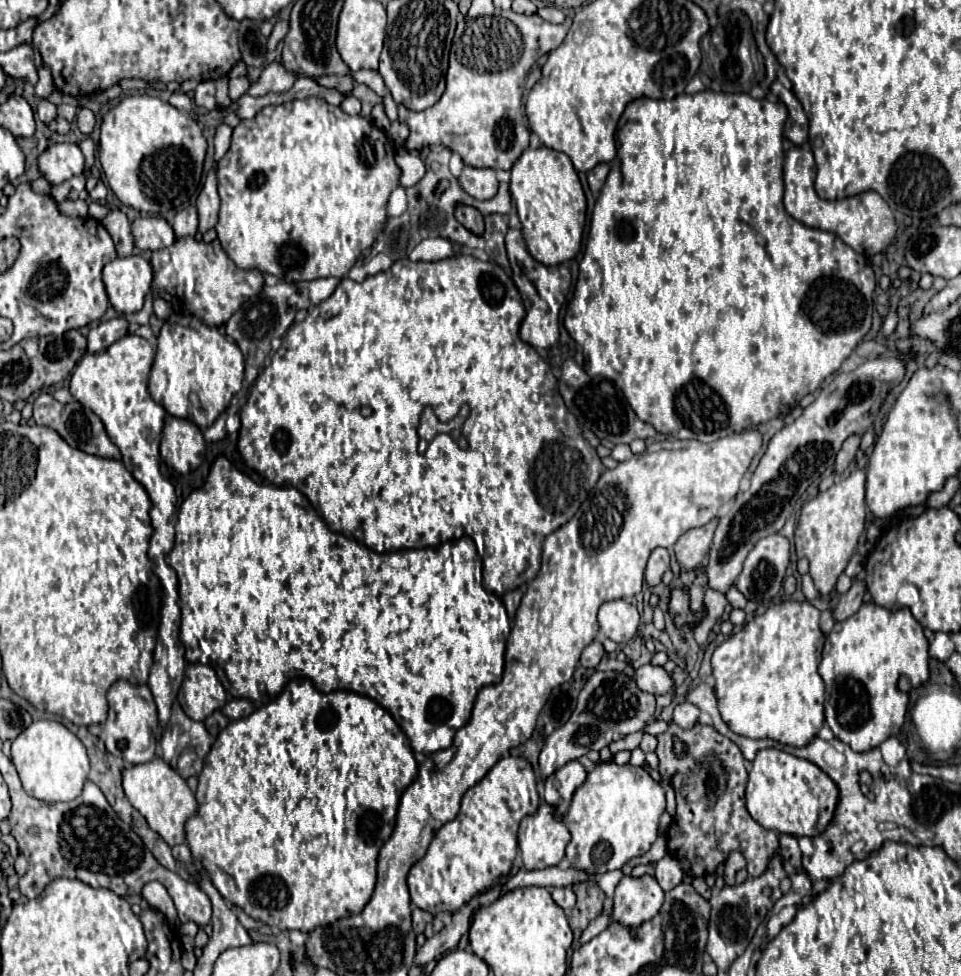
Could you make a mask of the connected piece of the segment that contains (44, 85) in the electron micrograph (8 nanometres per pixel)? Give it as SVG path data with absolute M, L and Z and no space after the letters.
M41 64L40 67L38 67L38 78L38 82L35 85L35 93L38 97L46 99L55 90L55 87L51 71L44 64Z

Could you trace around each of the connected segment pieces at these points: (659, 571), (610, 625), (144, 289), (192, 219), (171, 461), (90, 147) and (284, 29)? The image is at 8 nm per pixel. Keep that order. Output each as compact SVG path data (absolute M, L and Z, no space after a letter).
M656 547L652 553L650 553L650 559L648 559L648 565L646 565L646 581L648 585L658 585L664 571L668 569L670 565L670 551L664 549L664 547Z
M616 599L616 601L606 601L600 607L598 621L600 621L600 631L608 639L616 643L626 643L632 637L636 637L640 615L632 603Z
M140 255L116 257L104 265L102 279L112 307L120 315L128 315L142 309L152 283L152 267Z
M186 207L182 211L176 213L172 229L176 233L176 237L194 237L194 233L198 231L198 213L196 207Z
M178 417L166 419L160 455L168 467L172 467L182 475L196 469L202 463L204 449L206 449L204 437L194 423Z
M90 137L80 143L80 148L85 156L85 171L94 165L95 145Z
M278 19L274 23L274 29L272 29L270 37L268 37L268 49L274 51L276 45L278 45L278 41L282 41L286 37L286 33L288 33L288 21L286 19Z

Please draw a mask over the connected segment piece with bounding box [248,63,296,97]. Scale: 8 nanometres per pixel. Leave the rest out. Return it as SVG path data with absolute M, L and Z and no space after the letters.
M270 63L264 67L260 79L256 83L250 85L248 93L252 97L258 97L258 95L264 95L268 91L274 91L274 93L284 93L288 91L296 81L296 75L288 73L282 63Z

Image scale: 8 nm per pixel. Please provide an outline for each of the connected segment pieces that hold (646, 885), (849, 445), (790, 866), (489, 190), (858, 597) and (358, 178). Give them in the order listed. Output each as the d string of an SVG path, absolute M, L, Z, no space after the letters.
M624 875L616 885L612 919L626 927L638 927L652 919L660 911L662 903L664 891L652 875Z
M852 435L852 437L848 437L844 441L844 445L842 445L842 449L840 449L838 457L836 457L836 473L842 473L852 463L852 459L854 459L854 455L858 451L860 439L862 439L860 435Z
M780 835L780 849L778 849L782 863L786 865L786 869L790 873L796 873L796 869L800 869L800 861L802 861L802 853L798 847L798 839L792 835Z
M464 167L460 175L460 185L462 189L472 195L474 199L486 201L492 199L498 191L498 179L494 169L478 169L478 167Z
M854 579L852 587L840 597L838 605L834 607L834 617L836 617L836 621L844 621L844 619L848 619L850 615L854 615L854 613L860 609L860 605L862 605L864 593L866 593L866 583L864 583L862 579Z
M310 97L310 99L296 99L282 105L268 105L264 107L256 117L240 121L240 125L234 127L232 141L228 153L218 163L218 193L220 193L220 217L216 223L218 239L224 245L224 251L228 257L236 263L240 269L258 269L260 273L276 275L278 279L284 279L288 283L294 281L314 281L320 277L346 277L350 267L356 263L356 259L362 255L362 251L370 249L376 241L376 235L382 231L386 223L386 203L394 187L400 183L400 169L394 163L394 145L386 137L384 131L380 131L370 119L362 115L348 115L342 111L342 107L334 107L326 103L324 99Z

